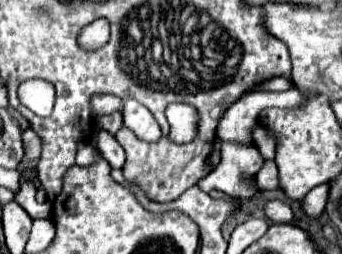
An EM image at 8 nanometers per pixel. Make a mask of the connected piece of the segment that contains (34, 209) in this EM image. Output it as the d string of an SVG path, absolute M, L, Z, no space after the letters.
M22 170L22 178L26 178L26 182L22 182L22 190L16 194L16 202L30 214L30 218L50 218L50 206L40 206L34 200L36 188L34 182L30 182L30 178L34 178L34 170Z

